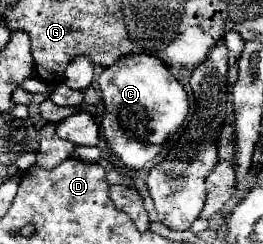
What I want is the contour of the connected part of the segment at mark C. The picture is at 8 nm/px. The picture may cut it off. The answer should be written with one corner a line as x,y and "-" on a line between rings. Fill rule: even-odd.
127,54
119,58
101,72
97,84
105,104
103,136
113,154
133,170
149,164
161,152
161,144
177,132
189,112
185,88
159,58
149,54

